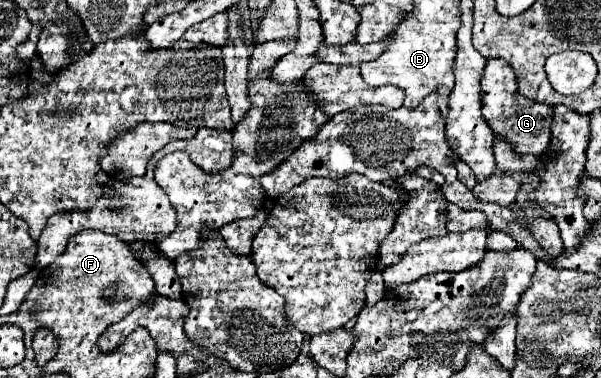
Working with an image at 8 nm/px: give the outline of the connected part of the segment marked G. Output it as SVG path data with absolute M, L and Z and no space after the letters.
M501 58L487 60L483 78L481 78L481 98L483 98L483 118L497 136L507 138L519 154L543 154L549 144L551 128L551 106L537 104L517 92L517 78L513 68Z

